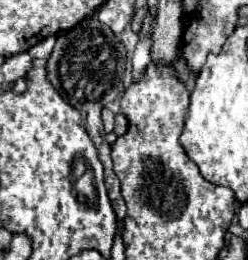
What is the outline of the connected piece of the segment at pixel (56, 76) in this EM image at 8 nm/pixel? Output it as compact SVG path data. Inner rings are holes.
M87 16L77 26L73 26L67 32L61 32L57 36L55 48L47 60L47 80L57 88L61 98L65 102L69 102L71 106L75 106L83 116L83 126L97 148L99 160L103 162L107 196L111 200L111 206L113 206L119 222L123 222L123 218L125 218L125 202L121 198L119 180L113 172L111 148L105 140L103 122L101 122L101 108L107 102L115 100L121 94L119 90L125 90L125 86L123 86L123 72L125 72L125 60L127 60L125 54L127 54L127 50L125 50L121 38L109 26L95 20L95 16Z

